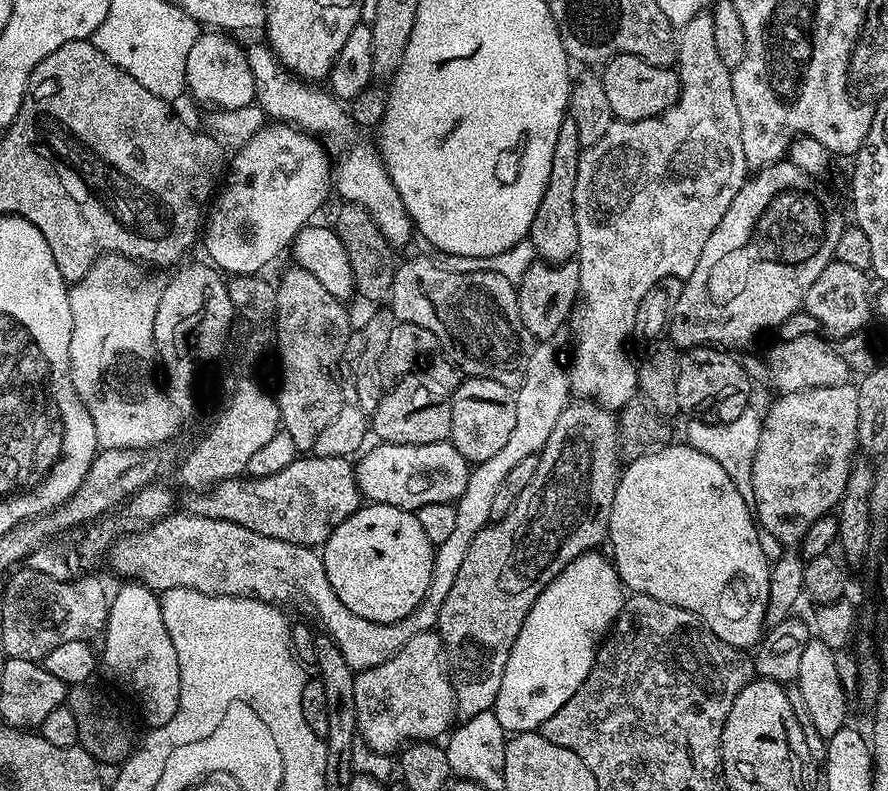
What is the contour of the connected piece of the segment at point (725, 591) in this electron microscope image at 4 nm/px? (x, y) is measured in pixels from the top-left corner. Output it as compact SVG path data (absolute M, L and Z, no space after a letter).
M687 442L672 444L669 448L657 447L655 450L648 450L645 456L640 456L632 465L625 467L620 473L620 481L614 494L614 506L610 510L610 526L608 527L607 543L612 544L610 559L616 565L616 572L620 575L620 583L624 585L629 593L638 596L649 596L658 598L658 602L670 602L670 606L678 606L682 610L690 610L701 620L707 628L722 642L726 642L732 648L741 650L751 649L759 645L762 639L762 633L766 628L768 591L771 586L772 574L770 571L770 562L766 554L762 554L762 546L758 543L758 534L761 529L758 527L758 521L750 507L749 501L738 494L738 486L730 482L730 477L726 475L726 470L714 462L714 458L694 450Z

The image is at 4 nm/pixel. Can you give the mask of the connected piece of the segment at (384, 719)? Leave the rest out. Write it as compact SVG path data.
M433 630L426 634L417 634L414 638L410 638L410 642L406 642L406 646L402 646L402 650L398 650L398 654L394 654L386 662L382 662L378 666L374 666L370 670L355 673L355 677L354 701L357 703L357 733L359 739L363 741L365 746L369 747L370 750L387 754L396 754L399 753L409 742L435 741L437 738L440 738L436 736L442 735L441 737L443 737L445 733L453 727L454 719L452 720L452 716L455 717L457 715L456 695L452 692L452 678L446 663L444 644L440 640L439 631Z

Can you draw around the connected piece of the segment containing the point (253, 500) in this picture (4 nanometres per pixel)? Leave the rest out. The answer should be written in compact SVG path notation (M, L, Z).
M335 456L334 458L311 458L293 460L286 470L278 470L278 474L269 476L258 476L255 478L243 479L233 478L221 480L215 485L214 496L208 496L204 502L197 504L195 511L201 516L219 516L225 520L243 522L250 530L262 534L266 538L278 538L282 542L298 544L301 548L322 546L362 506L360 487L356 484L356 470L353 461L346 456Z

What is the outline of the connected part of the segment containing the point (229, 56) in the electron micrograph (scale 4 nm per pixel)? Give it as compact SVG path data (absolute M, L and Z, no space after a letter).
M208 30L200 35L190 50L186 64L186 88L196 100L212 106L239 106L253 103L256 87L250 74L248 58L243 47L239 48L223 31Z

